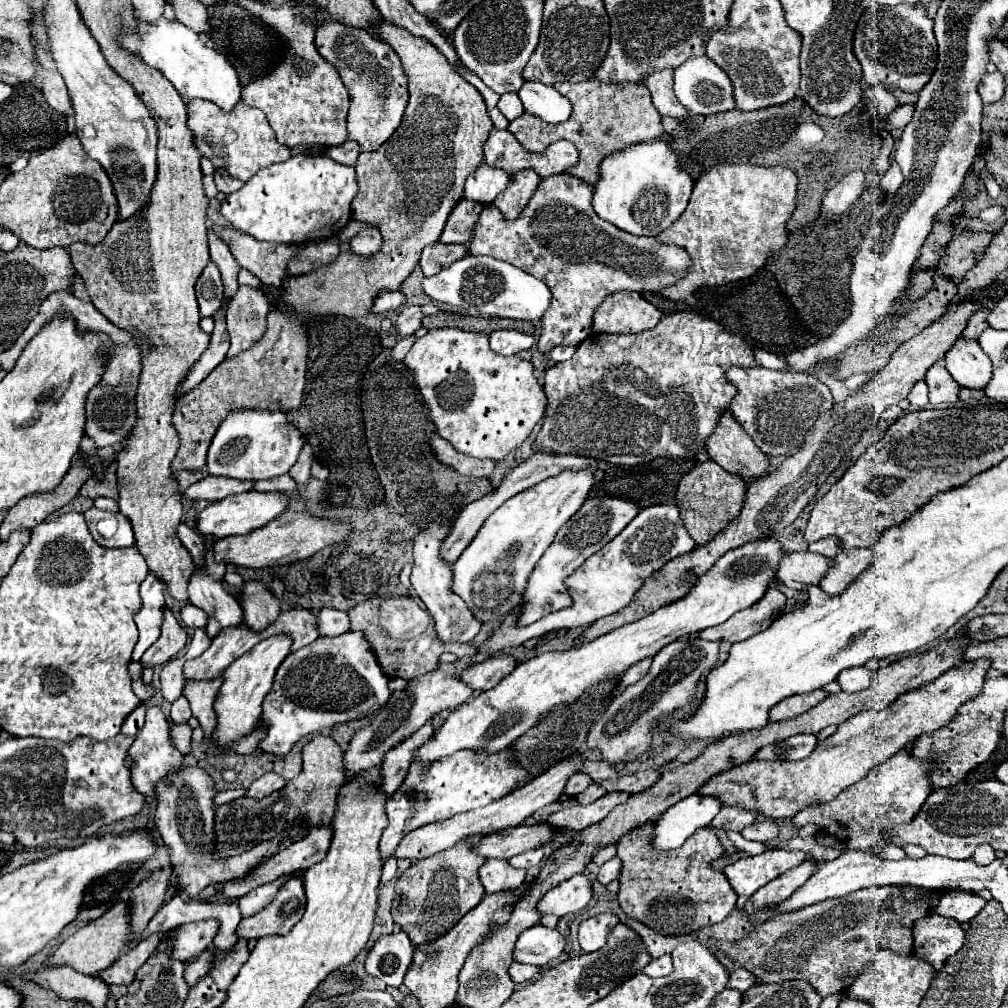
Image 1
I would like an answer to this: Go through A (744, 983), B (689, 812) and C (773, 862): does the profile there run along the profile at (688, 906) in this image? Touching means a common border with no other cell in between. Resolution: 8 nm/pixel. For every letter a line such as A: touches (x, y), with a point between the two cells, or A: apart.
A: apart
B: touches (671, 849)
C: touches (731, 884)

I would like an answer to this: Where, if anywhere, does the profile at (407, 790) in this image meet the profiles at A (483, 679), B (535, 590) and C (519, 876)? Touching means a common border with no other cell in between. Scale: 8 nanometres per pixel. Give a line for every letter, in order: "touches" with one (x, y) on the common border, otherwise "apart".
A: apart
B: apart
C: apart

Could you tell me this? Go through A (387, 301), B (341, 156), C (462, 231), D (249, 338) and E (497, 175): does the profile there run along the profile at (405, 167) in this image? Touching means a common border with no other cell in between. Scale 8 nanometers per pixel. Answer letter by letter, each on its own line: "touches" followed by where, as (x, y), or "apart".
A: touches (379, 294)
B: touches (357, 158)
C: touches (448, 217)
D: touches (256, 341)
E: touches (469, 176)

